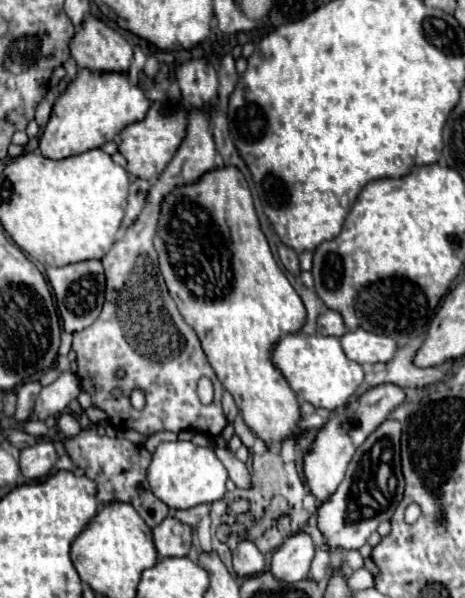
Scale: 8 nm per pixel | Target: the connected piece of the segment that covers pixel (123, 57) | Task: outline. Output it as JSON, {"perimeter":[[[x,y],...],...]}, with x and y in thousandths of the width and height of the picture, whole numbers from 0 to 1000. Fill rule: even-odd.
{"perimeter":[[[189,28],[155,62],[155,95],[168,112],[211,122],[275,122],[288,82],[224,35]]]}

